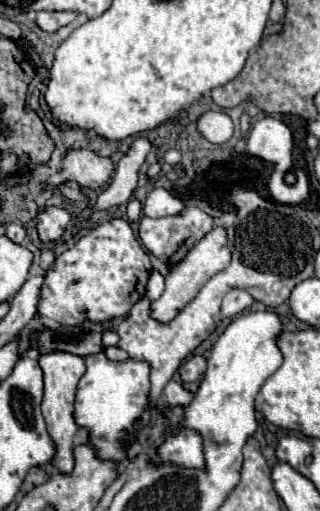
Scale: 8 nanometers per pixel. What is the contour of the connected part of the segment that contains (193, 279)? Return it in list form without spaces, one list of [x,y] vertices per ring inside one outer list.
[[[214,227],[204,239],[200,239],[192,247],[192,251],[186,253],[186,257],[172,271],[168,271],[164,295],[158,301],[152,301],[152,317],[162,321],[162,323],[172,321],[176,317],[176,313],[198,295],[198,291],[206,283],[206,279],[210,279],[212,275],[216,275],[218,271],[228,267],[230,259],[232,259],[232,253],[226,245],[226,229],[224,227]]]

